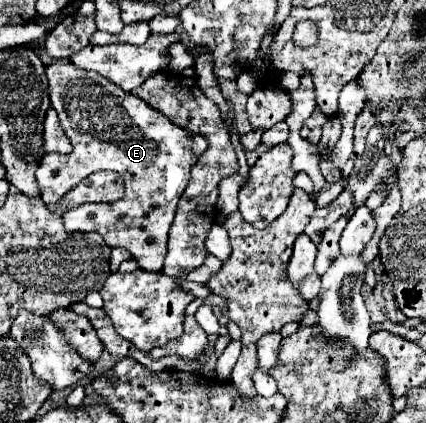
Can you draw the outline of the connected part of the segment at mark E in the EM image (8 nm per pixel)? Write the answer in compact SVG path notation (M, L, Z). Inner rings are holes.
M69 59L51 61L51 65L47 65L47 79L51 107L57 111L73 151L67 155L47 153L39 161L37 185L41 199L53 207L89 173L101 169L117 171L125 181L123 199L115 203L83 203L65 211L65 229L69 233L95 231L109 247L127 249L141 269L161 271L177 201L189 183L191 165L203 153L207 141L199 133L185 133L163 113L149 109L149 103L117 89L99 73L77 69Z

